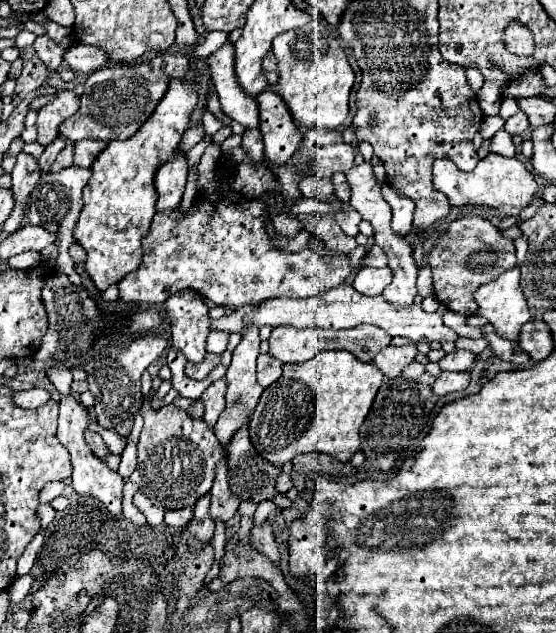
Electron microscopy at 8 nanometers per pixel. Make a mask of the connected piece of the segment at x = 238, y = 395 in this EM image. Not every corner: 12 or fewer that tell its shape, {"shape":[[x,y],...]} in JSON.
{"shape":[[258,326],[242,330],[226,372],[226,410],[214,426],[224,450],[252,418]]}

